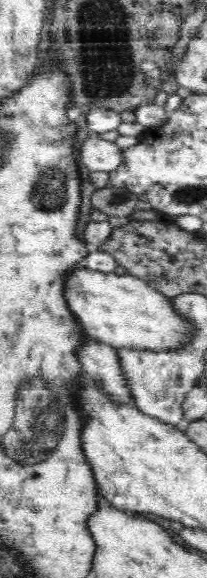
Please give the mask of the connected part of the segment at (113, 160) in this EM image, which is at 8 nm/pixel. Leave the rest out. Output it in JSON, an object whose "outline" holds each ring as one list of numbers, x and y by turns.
{"outline":[[89,138,82,144,81,158,88,170,110,173,124,164,124,149,116,142]]}

